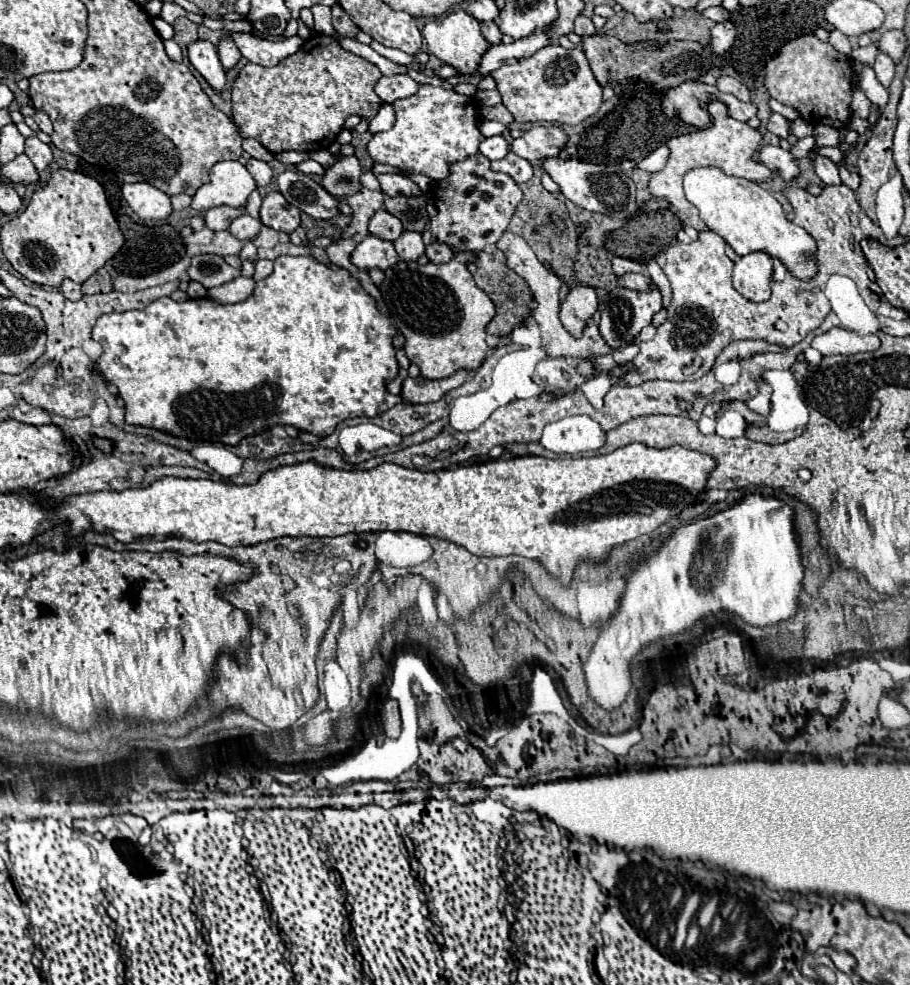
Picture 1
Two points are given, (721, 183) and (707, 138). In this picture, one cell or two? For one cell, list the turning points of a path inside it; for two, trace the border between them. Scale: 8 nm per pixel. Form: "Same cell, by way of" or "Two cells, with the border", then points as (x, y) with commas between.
Two cells, with the border (701, 217), (697, 208), (687, 200), (684, 193), (684, 177), (689, 170), (698, 167), (716, 166), (729, 176), (738, 176), (760, 183)

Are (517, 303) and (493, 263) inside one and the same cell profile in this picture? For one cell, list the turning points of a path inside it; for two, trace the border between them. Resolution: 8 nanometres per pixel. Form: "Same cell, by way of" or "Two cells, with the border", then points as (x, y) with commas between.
Same cell, by way of (503, 284)

